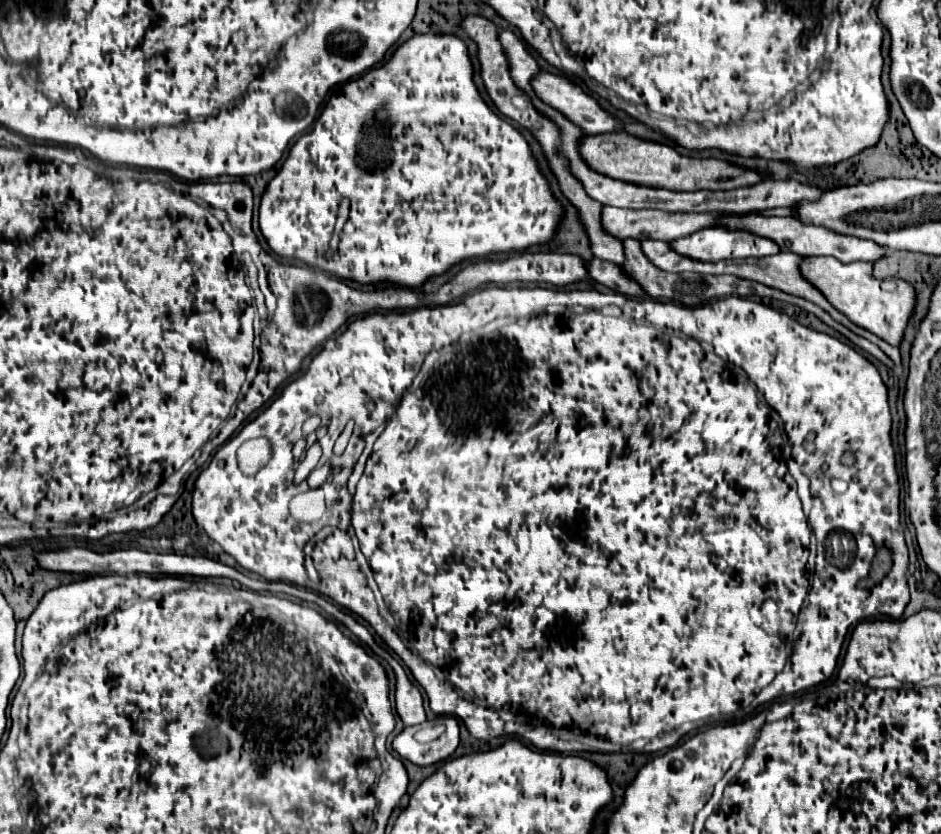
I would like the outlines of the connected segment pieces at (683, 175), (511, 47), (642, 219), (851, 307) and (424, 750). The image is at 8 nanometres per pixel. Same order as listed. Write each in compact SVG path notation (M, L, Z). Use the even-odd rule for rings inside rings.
M605 132L595 136L583 136L579 142L579 152L585 164L601 172L603 176L623 180L637 186L649 186L649 188L667 188L675 192L695 192L695 190L733 190L743 186L753 186L755 182L761 182L763 176L757 172L737 168L729 162L715 160L715 158L687 158L677 156L677 150L665 144L639 140L635 136L629 136L625 132Z
M499 30L499 40L503 44L505 56L509 56L509 68L511 68L511 80L515 80L515 86L521 88L521 92L531 98L531 76L537 74L537 56L531 56L523 39L510 30Z
M603 206L601 210L601 226L607 234L625 240L625 238L635 238L635 240L675 240L677 236L685 236L689 232L697 232L701 228L709 228L713 226L713 220L717 220L717 216L721 216L719 212L711 212L711 214L669 214L669 212L653 212L653 210L625 210L625 208L613 208L613 206Z
M805 256L799 264L801 276L809 280L833 308L845 314L853 324L873 332L885 342L899 346L903 338L903 330L909 320L909 312L913 312L913 288L903 284L903 280L877 280L873 278L871 262L849 262L843 264L835 258L821 256Z
M441 718L439 722L445 724L445 732L437 740L421 744L415 740L415 732L419 732L423 726L409 726L395 736L391 744L393 750L415 766L431 766L447 760L459 746L459 722L455 718Z

